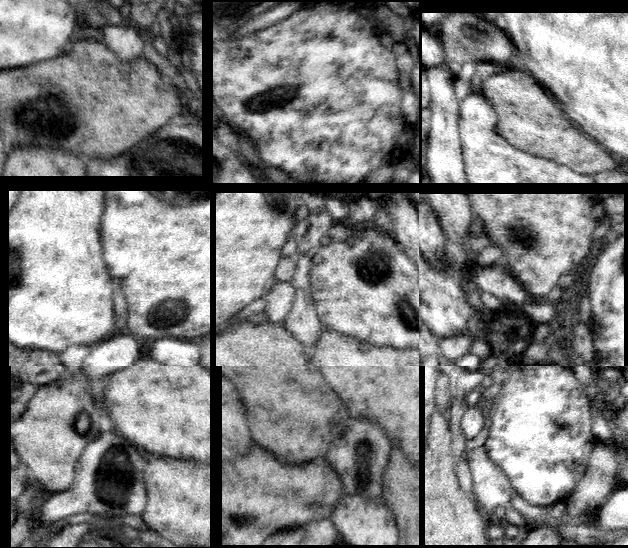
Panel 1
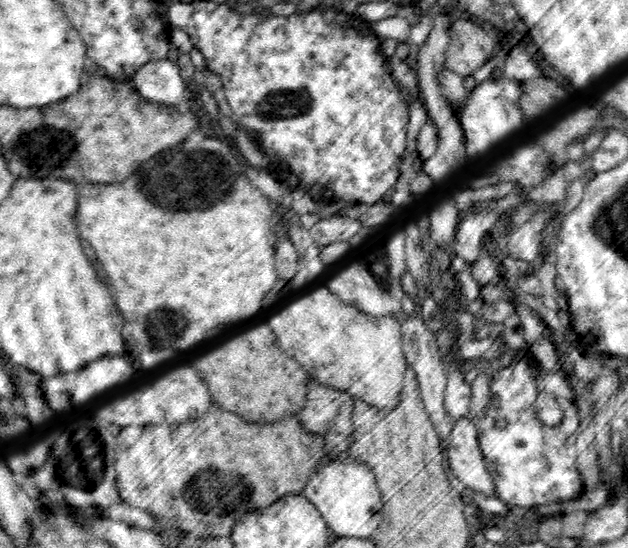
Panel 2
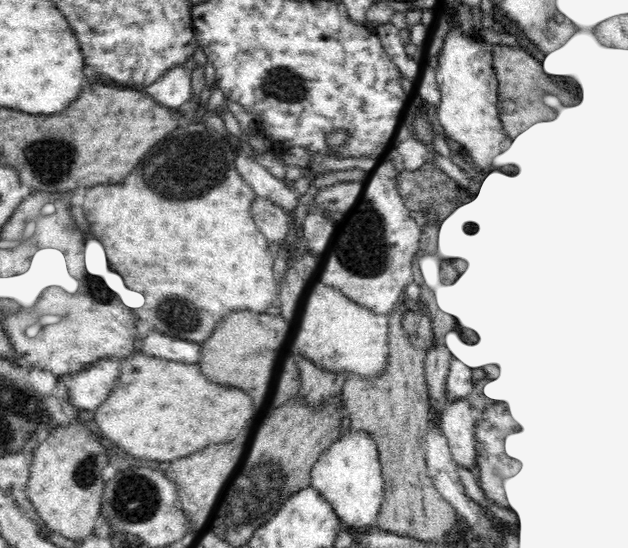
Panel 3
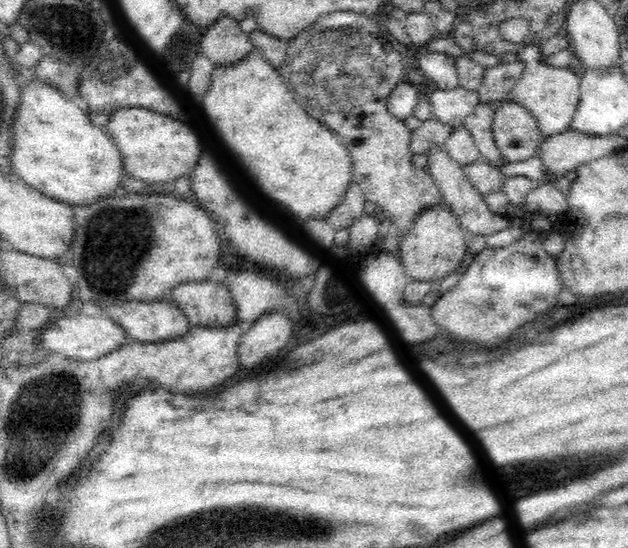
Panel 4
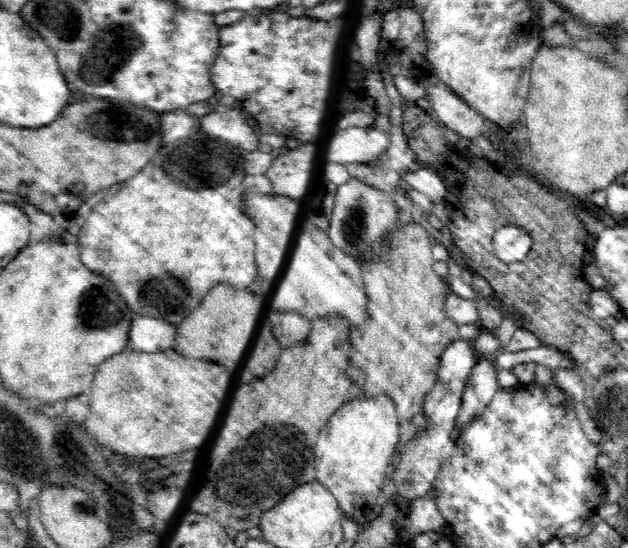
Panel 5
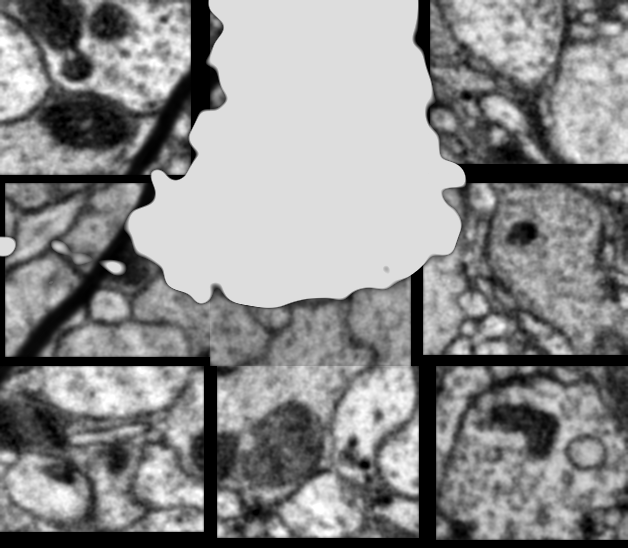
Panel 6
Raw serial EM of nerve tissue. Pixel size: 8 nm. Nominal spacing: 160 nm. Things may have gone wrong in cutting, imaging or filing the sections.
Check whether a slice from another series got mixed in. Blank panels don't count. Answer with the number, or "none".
4

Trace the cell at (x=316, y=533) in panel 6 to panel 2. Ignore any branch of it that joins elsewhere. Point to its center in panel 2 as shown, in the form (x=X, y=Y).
(x=292, y=532)

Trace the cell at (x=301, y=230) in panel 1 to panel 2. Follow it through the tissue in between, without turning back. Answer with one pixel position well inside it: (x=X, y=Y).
(x=334, y=230)

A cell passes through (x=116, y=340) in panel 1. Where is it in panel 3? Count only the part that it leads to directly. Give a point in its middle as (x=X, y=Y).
(x=91, y=388)

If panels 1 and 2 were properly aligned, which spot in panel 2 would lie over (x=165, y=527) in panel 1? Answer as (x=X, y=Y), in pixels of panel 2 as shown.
(x=127, y=502)

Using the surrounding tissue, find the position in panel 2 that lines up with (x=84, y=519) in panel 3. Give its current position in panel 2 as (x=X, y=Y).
(x=44, y=473)

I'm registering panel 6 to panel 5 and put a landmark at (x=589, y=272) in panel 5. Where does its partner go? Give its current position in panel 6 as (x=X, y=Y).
(x=596, y=261)

